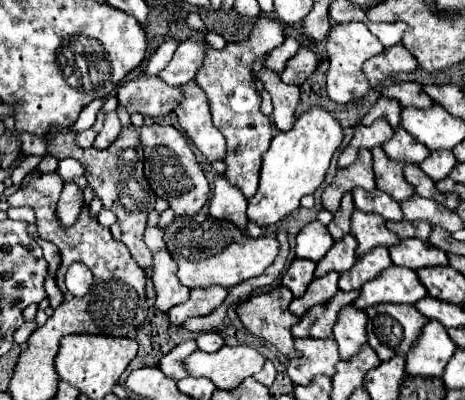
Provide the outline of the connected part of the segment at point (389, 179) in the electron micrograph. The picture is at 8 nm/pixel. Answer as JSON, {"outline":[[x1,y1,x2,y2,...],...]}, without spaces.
{"outline":[[375,146,373,150,373,160,375,160,375,182,377,188,383,192,389,192,397,202,411,198,415,192,411,184,403,176,403,162,387,158,381,146]]}

